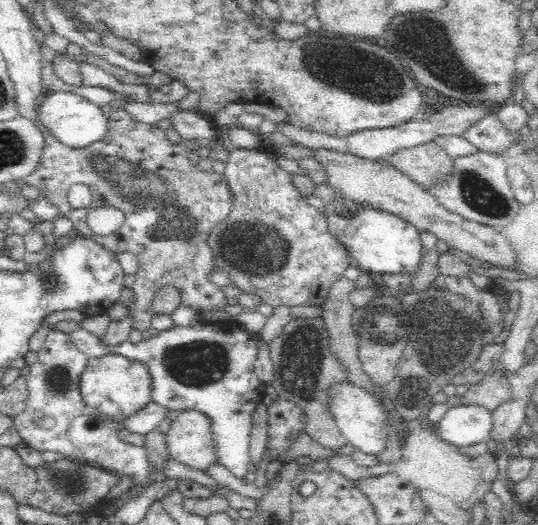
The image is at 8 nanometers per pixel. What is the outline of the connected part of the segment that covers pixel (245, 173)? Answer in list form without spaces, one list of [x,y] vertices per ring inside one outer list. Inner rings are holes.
[[[238,149],[229,153],[224,163],[224,179],[230,188],[232,208],[228,216],[209,234],[207,243],[213,254],[214,270],[222,271],[230,279],[230,286],[258,295],[260,303],[272,307],[322,305],[333,284],[352,265],[344,247],[332,238],[321,211],[307,203],[292,183],[292,175],[274,163],[266,152]]]

